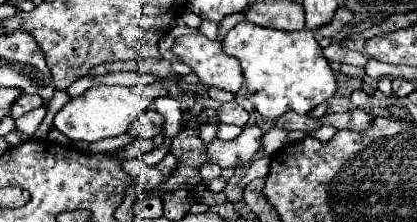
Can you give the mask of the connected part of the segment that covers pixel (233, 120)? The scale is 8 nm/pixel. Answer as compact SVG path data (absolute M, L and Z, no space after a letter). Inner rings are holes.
M225 103L225 105L221 105L217 109L217 117L219 117L219 123L243 127L247 123L247 119L249 119L249 113L237 103Z

